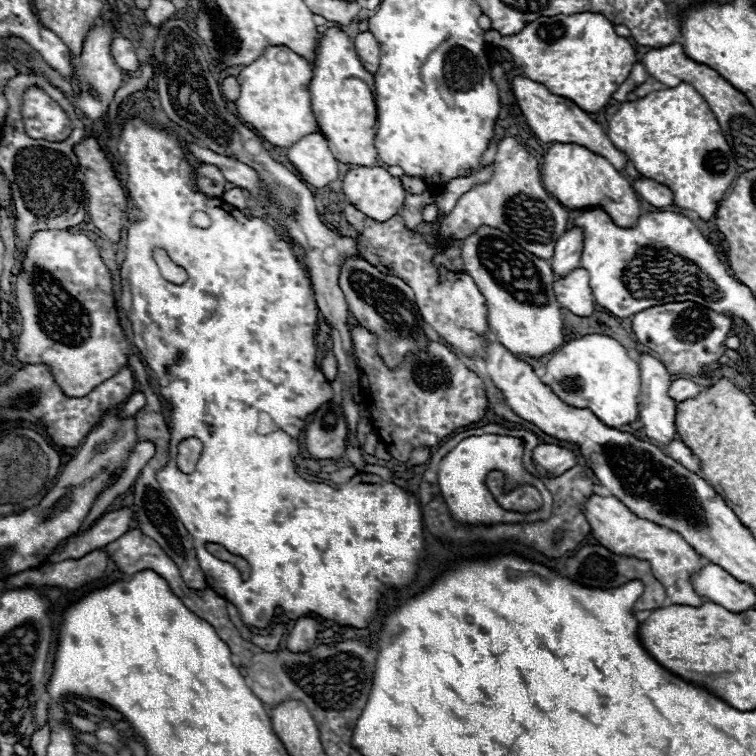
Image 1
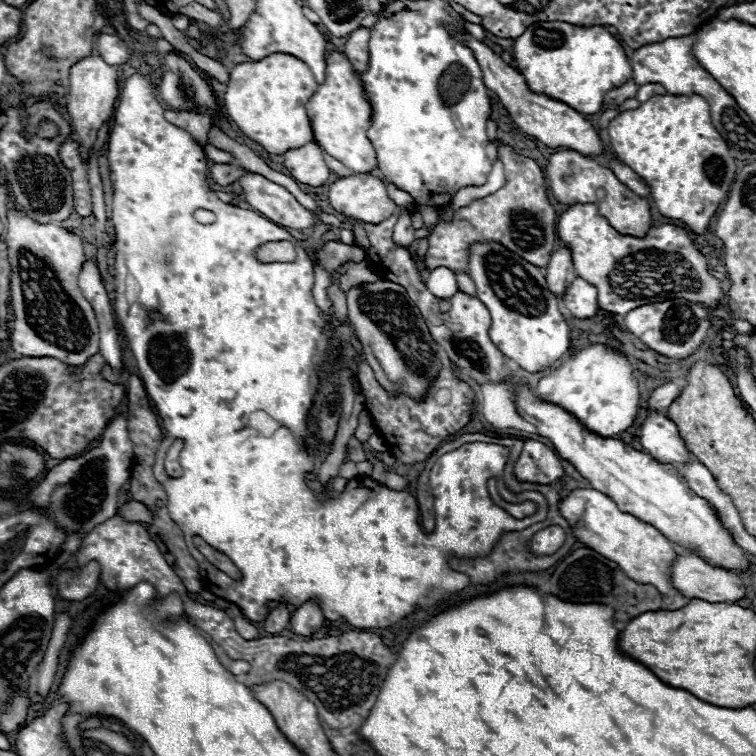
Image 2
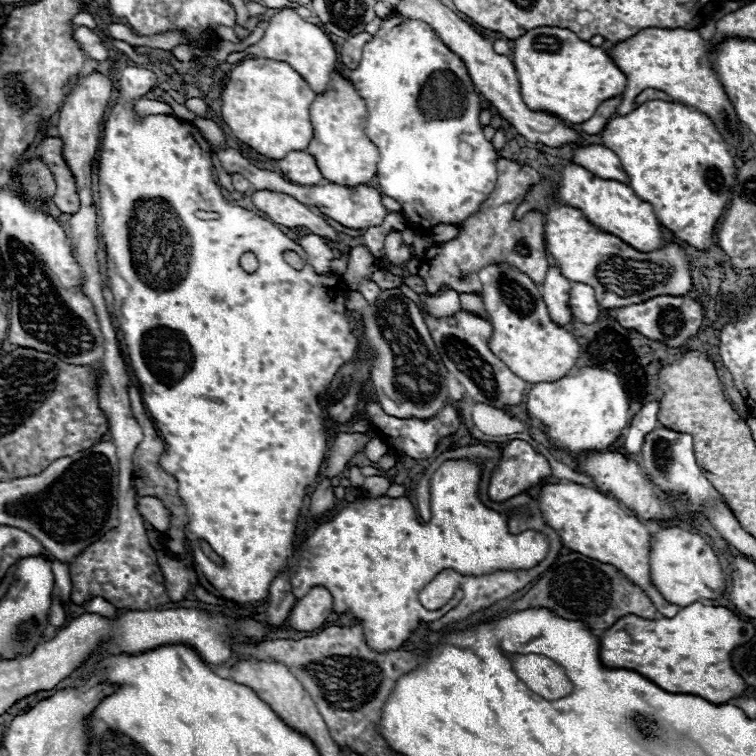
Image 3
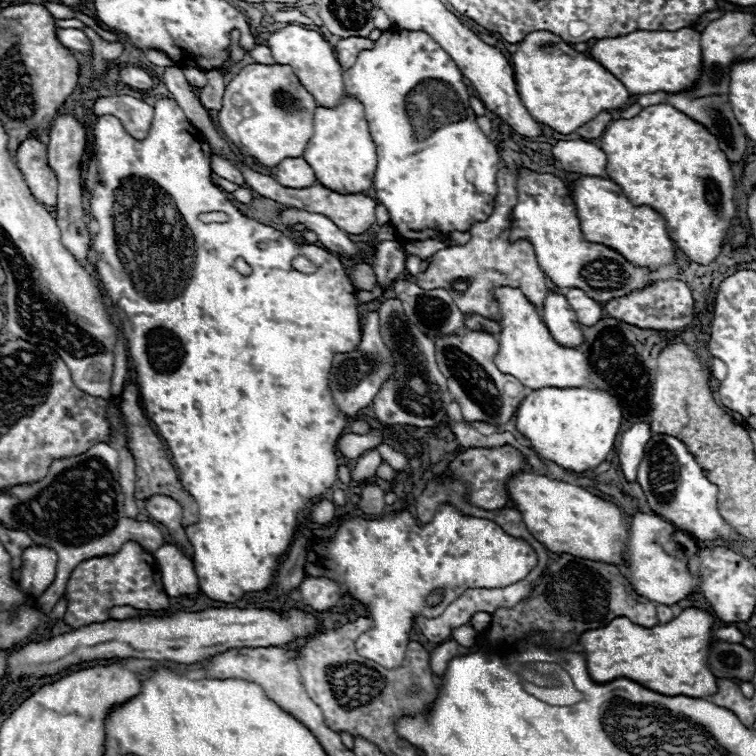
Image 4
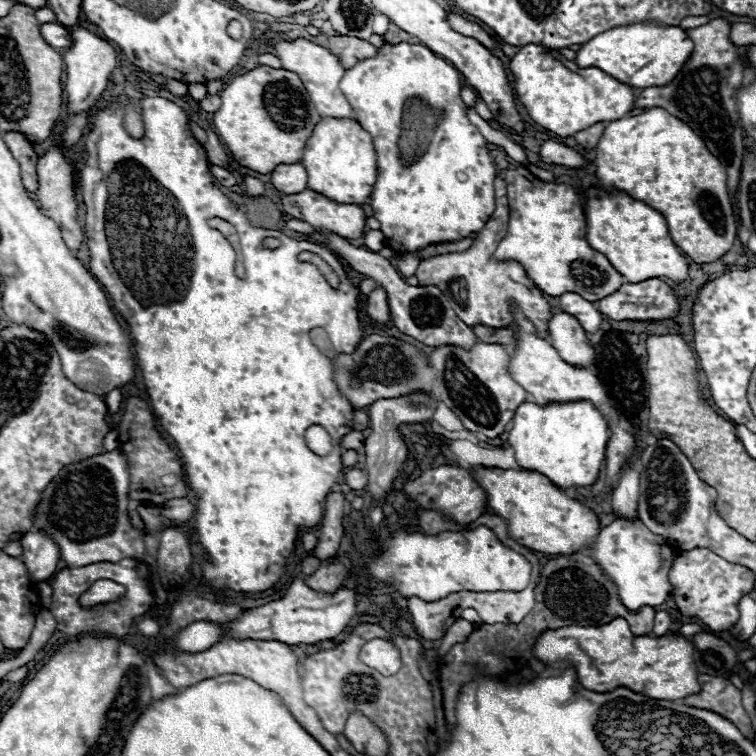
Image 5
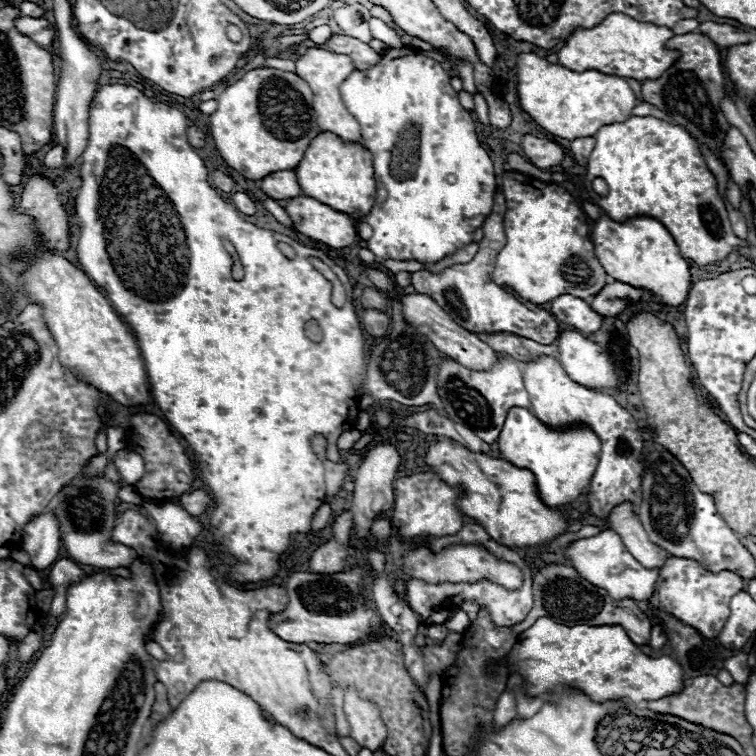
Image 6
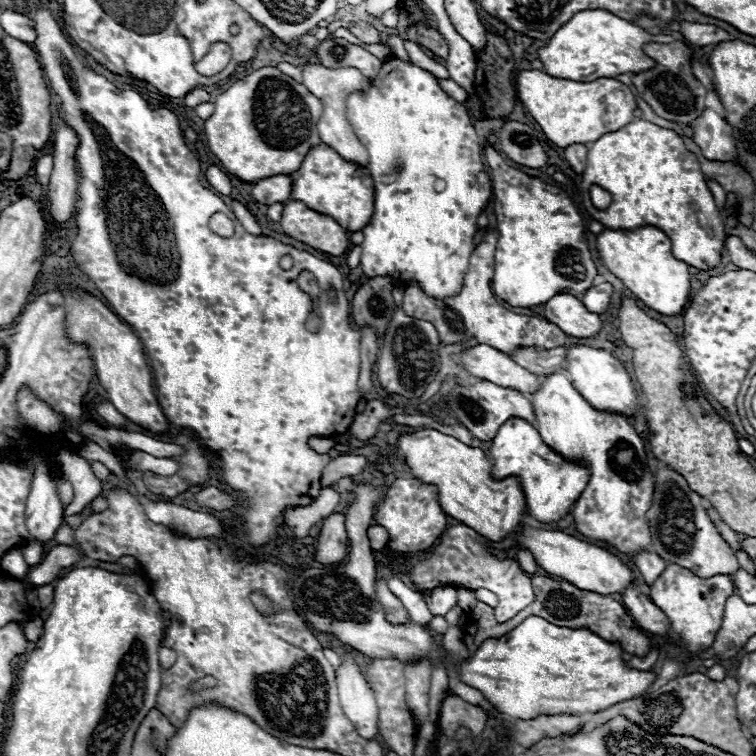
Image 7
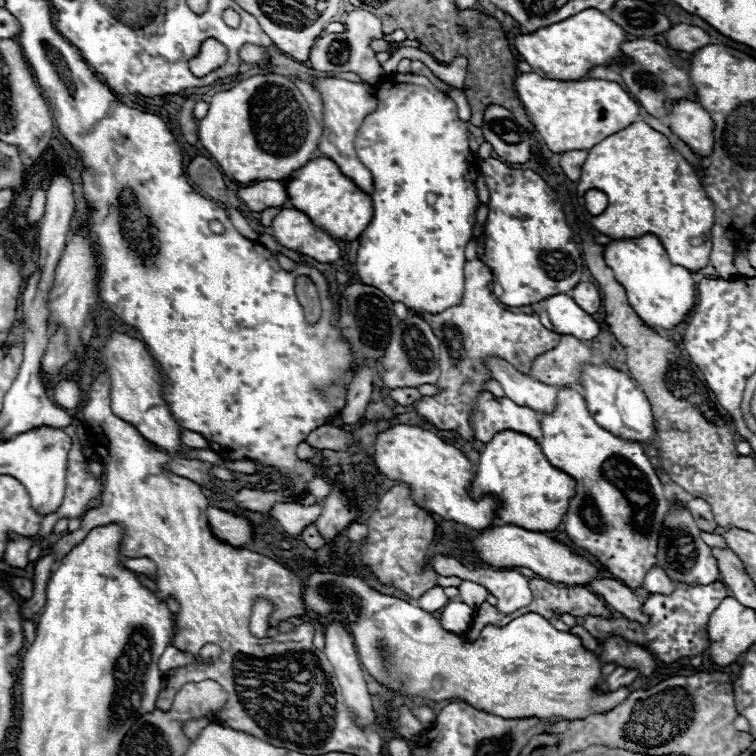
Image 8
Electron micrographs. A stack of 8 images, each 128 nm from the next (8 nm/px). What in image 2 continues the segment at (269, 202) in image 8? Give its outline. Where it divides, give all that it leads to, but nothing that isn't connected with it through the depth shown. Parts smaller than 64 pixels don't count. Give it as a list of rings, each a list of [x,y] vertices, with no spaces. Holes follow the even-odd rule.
[[[308,142],[300,148],[288,150],[284,154],[284,166],[290,170],[290,176],[300,184],[322,186],[330,178],[330,170],[316,142]]]

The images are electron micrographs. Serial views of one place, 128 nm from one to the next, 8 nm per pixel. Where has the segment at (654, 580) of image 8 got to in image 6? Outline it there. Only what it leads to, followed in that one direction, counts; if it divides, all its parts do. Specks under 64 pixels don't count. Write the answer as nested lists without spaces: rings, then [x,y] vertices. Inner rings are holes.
[[[622,504],[618,508],[614,508],[608,526],[612,530],[616,530],[626,546],[626,550],[648,570],[660,568],[666,558],[668,552],[664,552],[660,546],[652,544],[638,520],[638,516],[634,516],[634,510],[630,504]]]

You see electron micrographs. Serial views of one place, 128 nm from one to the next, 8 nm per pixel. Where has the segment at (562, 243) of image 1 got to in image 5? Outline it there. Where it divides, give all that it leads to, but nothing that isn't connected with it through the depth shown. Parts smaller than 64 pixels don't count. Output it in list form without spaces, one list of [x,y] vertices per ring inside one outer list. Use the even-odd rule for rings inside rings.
[[[562,310],[552,314],[548,324],[550,340],[560,358],[576,368],[590,368],[596,364],[596,352],[586,338],[584,328],[578,320]]]

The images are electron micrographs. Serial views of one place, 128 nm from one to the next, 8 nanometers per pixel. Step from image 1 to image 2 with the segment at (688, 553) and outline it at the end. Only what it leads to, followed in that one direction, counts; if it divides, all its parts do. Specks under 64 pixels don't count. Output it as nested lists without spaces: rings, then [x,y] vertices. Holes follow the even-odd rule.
[[[594,488],[570,490],[560,500],[558,510],[562,518],[572,526],[572,534],[578,542],[594,552],[600,552],[606,560],[616,562],[630,580],[636,580],[638,584],[652,584],[664,596],[666,610],[678,610],[688,604],[688,600],[670,584],[670,566],[676,558],[674,546],[654,526],[622,512],[610,496]]]

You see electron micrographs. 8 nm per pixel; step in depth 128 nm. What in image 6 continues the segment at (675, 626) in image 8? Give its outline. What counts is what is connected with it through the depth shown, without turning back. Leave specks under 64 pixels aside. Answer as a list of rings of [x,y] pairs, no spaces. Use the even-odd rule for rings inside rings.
[[[670,556],[664,562],[656,580],[660,608],[698,630],[700,636],[706,640],[712,640],[720,634],[730,616],[730,598],[740,590],[744,590],[744,580],[738,574],[732,574],[728,570],[720,574],[710,574],[694,560],[684,560],[676,556]]]

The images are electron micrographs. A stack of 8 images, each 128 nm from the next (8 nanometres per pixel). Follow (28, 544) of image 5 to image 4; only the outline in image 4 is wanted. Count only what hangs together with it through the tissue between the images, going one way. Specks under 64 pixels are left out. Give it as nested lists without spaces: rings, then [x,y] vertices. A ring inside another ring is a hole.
[[[28,546],[22,554],[22,566],[20,566],[20,588],[38,598],[40,592],[44,592],[56,574],[56,562],[58,556],[52,552],[52,548],[44,546]]]

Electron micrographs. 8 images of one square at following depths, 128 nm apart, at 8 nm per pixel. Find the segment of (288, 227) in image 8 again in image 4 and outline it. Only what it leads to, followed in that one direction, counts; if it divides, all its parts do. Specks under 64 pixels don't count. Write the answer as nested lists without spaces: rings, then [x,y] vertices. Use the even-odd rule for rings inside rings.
[[[242,164],[242,174],[246,178],[246,184],[252,190],[256,190],[258,194],[268,196],[268,198],[272,198],[278,204],[288,206],[288,208],[296,208],[296,210],[306,210],[306,212],[316,212],[316,214],[328,216],[328,220],[332,220],[338,228],[344,228],[344,232],[348,232],[348,234],[364,234],[366,230],[374,228],[374,224],[376,224],[376,216],[374,216],[376,200],[370,198],[370,196],[364,196],[364,194],[346,194],[346,196],[342,196],[342,194],[332,192],[332,190],[320,186],[320,184],[310,186],[310,188],[284,188],[274,178],[258,174],[258,172],[250,170],[244,164]]]

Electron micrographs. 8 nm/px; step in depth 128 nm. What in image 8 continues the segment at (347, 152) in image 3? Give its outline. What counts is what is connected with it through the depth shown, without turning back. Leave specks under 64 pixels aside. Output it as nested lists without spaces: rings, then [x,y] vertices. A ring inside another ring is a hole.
[[[314,158],[304,168],[298,168],[288,178],[286,192],[290,204],[296,210],[304,212],[312,220],[312,224],[316,224],[320,230],[328,232],[336,240],[356,240],[372,220],[372,198],[360,192],[356,184],[348,180],[330,158]]]

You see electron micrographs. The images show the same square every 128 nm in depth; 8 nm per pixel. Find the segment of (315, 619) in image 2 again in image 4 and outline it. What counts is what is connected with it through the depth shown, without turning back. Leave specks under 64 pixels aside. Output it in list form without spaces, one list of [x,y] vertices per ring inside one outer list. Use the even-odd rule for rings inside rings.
[[[304,578],[300,584],[300,594],[304,604],[316,612],[324,612],[336,606],[340,598],[340,586],[330,578]]]

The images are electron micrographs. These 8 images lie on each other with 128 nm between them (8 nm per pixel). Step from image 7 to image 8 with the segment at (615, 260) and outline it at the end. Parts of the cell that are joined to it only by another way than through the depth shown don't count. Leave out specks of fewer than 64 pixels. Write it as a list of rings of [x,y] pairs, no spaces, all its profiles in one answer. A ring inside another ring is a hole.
[[[644,234],[632,240],[612,240],[604,248],[604,260],[614,272],[616,282],[624,286],[628,304],[648,328],[656,332],[674,330],[692,312],[696,304],[692,274],[682,266],[670,264],[668,254],[656,236]]]

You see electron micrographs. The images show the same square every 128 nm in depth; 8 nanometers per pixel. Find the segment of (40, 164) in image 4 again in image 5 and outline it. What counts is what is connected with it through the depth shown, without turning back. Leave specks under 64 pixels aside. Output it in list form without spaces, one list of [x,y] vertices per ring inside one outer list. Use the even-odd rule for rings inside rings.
[[[4,132],[2,134],[8,150],[12,152],[14,160],[20,164],[20,178],[28,192],[36,192],[36,164],[38,156],[32,144],[20,132]]]

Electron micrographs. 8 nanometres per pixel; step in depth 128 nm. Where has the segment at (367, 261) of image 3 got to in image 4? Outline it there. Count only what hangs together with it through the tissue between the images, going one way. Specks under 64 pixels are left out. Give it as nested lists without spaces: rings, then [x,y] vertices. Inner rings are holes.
[[[358,262],[354,266],[354,270],[350,272],[350,280],[356,290],[372,290],[376,284],[376,276],[374,276],[372,266],[368,266],[364,262]]]

